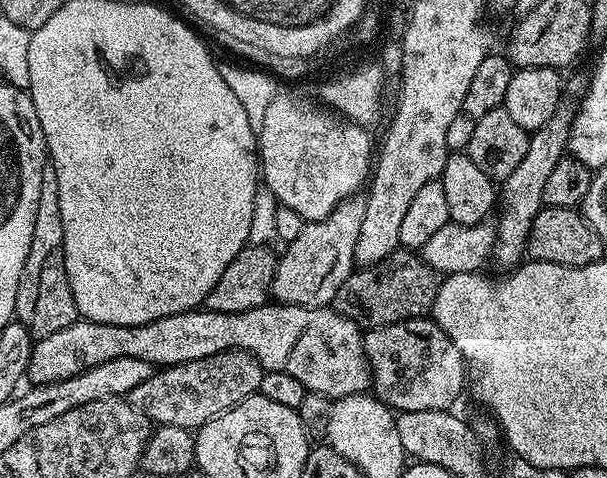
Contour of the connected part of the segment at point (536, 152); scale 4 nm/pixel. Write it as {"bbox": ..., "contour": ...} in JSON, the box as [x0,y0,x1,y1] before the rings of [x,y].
{"bbox":[493,75,589,269],"contour":[[[575,75],[571,80],[566,80],[565,95],[560,98],[557,109],[541,129],[530,132],[531,140],[529,149],[525,149],[525,157],[521,160],[521,165],[509,173],[507,179],[501,183],[501,202],[497,207],[497,222],[495,223],[495,248],[493,250],[493,259],[500,263],[506,269],[514,269],[520,266],[527,250],[527,238],[529,229],[533,225],[533,217],[543,206],[543,194],[545,193],[545,180],[553,174],[553,168],[557,161],[561,161],[569,151],[569,142],[571,138],[571,122],[575,116],[576,101],[583,98],[583,93],[587,89],[589,82],[588,76]]]}

